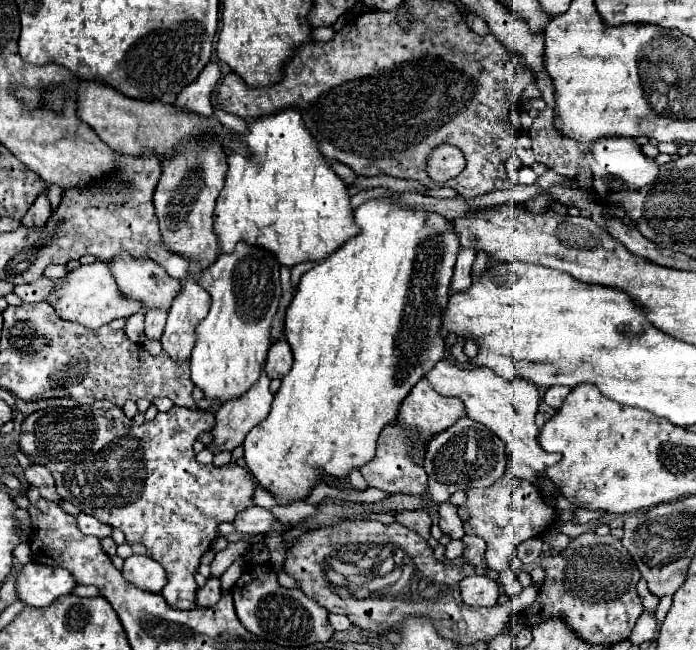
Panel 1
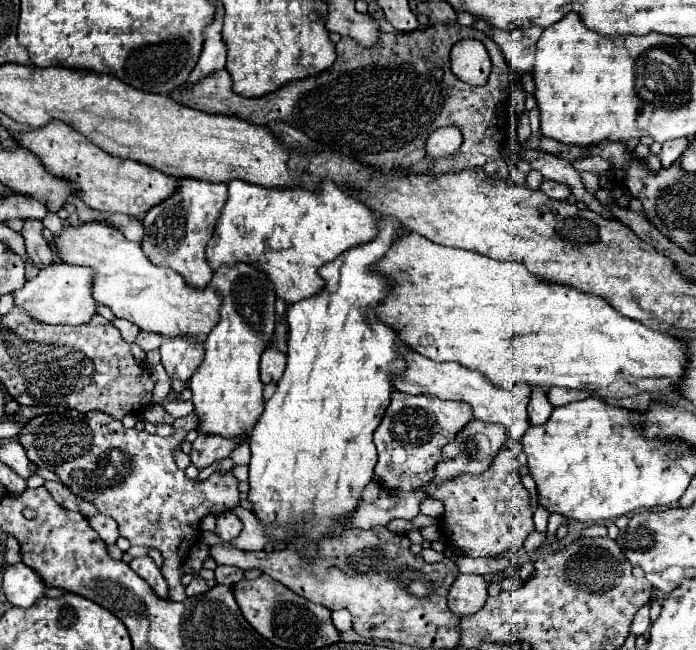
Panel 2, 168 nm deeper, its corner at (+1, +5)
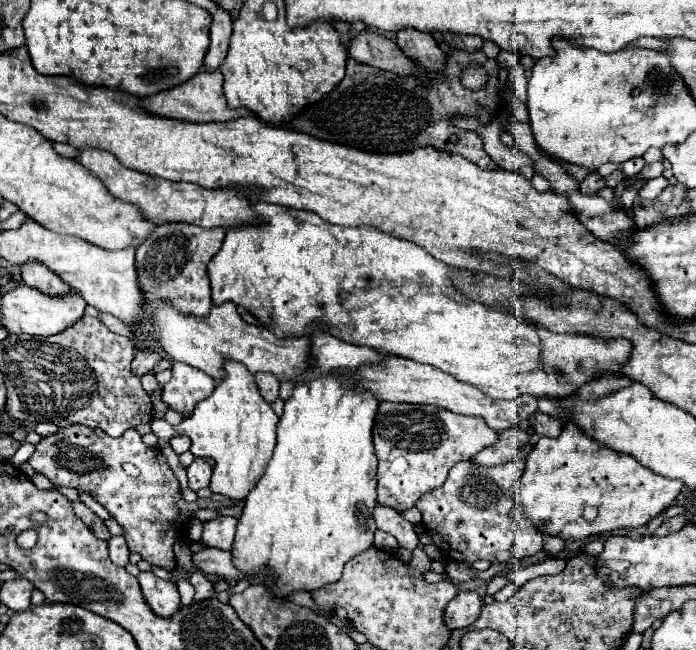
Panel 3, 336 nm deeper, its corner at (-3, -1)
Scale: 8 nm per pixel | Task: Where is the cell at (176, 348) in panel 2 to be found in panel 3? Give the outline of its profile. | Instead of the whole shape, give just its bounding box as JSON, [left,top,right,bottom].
[161,362,215,418]

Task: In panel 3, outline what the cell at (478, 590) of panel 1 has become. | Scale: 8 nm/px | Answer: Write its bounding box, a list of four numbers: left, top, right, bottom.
[445,592,481,630]

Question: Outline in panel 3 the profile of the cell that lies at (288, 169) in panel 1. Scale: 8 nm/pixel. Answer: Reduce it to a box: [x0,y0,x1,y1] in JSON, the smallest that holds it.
[209,202,631,400]

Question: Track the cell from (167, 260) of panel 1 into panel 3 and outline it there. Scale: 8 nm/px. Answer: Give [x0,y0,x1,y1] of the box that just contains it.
[151,362,277,504]

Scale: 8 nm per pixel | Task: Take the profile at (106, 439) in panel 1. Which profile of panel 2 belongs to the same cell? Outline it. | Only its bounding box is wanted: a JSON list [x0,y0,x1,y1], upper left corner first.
[17,410,239,602]

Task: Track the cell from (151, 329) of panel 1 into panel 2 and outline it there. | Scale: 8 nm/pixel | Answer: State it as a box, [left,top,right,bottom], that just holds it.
[135,330,161,352]

